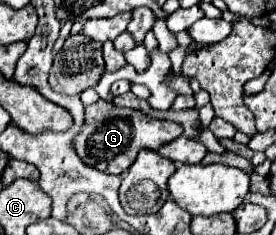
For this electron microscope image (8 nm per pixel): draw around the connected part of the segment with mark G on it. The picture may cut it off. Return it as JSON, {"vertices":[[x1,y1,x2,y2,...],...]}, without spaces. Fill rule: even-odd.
{"vertices":[[97,100,91,106,85,106,85,124,81,132,75,136,75,150,83,158,83,162,107,172,121,174,125,172,137,158,137,152,143,148,159,150,163,144,179,138,183,134,183,126,173,120,157,120,145,116,133,108,119,108,107,100]]}

